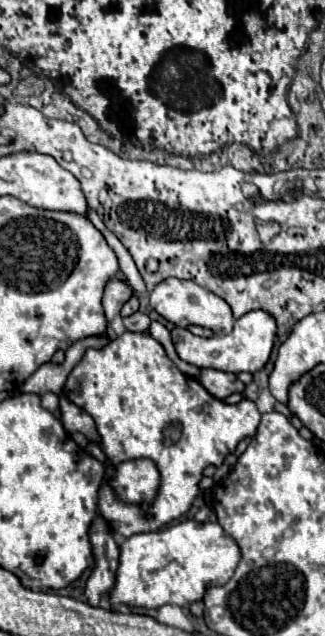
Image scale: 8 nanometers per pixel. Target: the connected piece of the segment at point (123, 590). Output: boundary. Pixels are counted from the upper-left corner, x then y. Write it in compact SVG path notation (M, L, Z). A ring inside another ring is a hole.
M180 521L176 525L170 525L162 531L148 531L148 533L136 533L126 537L120 543L120 559L116 569L116 579L112 589L106 593L106 601L110 607L118 605L130 605L130 607L146 607L146 609L158 609L166 603L174 603L180 607L188 607L194 601L200 601L204 597L204 591L208 583L226 583L236 569L236 563L240 563L240 549L232 539L228 539L218 523L196 523L196 521Z

